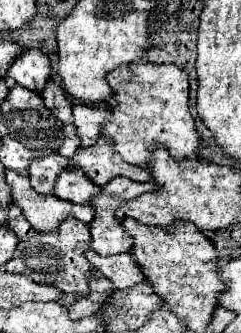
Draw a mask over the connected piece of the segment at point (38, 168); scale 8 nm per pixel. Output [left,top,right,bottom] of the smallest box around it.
[30,154,70,194]

